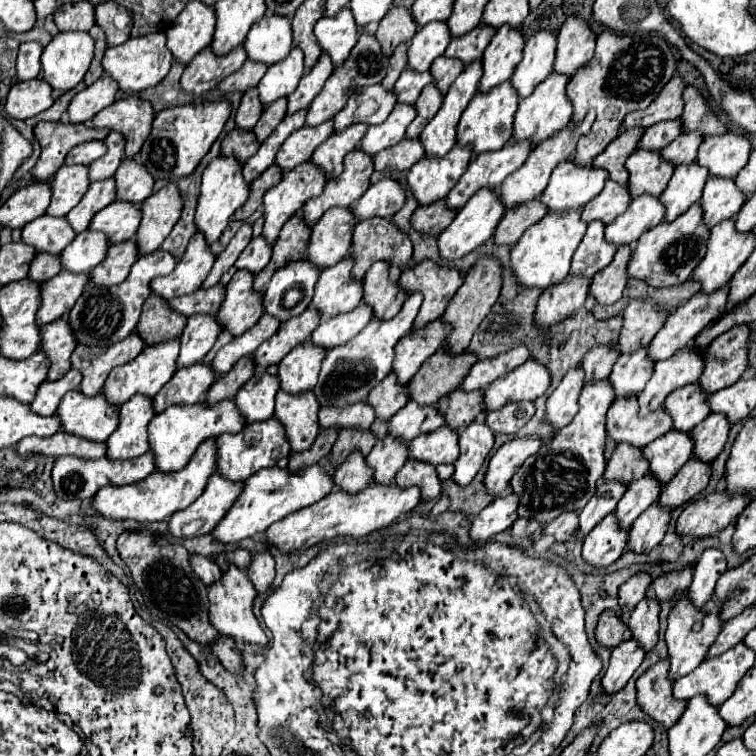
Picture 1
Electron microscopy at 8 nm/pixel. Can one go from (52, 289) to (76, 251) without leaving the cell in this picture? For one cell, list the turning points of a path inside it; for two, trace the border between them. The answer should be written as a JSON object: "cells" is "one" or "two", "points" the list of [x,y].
{"cells":"two","points":[[62,269],[66,270],[68,273],[73,274],[89,273]]}

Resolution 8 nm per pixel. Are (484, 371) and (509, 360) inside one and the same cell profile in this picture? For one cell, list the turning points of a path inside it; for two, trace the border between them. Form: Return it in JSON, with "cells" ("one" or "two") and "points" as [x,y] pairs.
{"cells":"one","points":[[499,366]]}

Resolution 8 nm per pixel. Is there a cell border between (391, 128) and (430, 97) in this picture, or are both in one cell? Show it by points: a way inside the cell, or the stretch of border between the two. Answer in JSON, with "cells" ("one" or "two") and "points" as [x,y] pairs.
{"cells":"two","points":[[405,139],[407,128],[411,125],[411,122],[413,122],[416,116],[416,110],[414,106]]}

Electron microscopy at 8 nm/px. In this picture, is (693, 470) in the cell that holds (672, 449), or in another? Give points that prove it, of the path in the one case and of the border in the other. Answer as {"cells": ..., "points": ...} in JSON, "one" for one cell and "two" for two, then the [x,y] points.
{"cells":"two","points":[[662,487],[666,486],[683,469],[685,462],[688,462],[689,458],[692,457]]}

